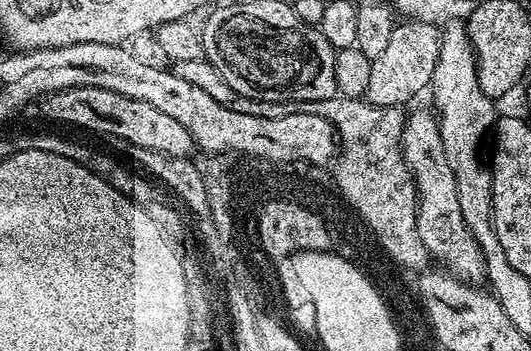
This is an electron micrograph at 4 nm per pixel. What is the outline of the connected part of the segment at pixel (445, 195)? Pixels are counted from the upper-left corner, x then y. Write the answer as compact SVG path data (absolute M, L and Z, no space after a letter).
M427 110L410 111L407 126L403 129L403 159L415 177L415 191L422 195L420 221L426 227L423 232L425 248L432 259L440 258L442 265L462 282L479 284L485 278L485 260L473 232L461 216L461 203L457 201L457 180L453 180L453 168L445 160L445 144L441 144L439 119Z

